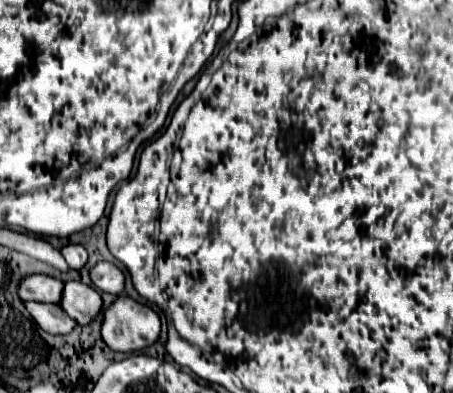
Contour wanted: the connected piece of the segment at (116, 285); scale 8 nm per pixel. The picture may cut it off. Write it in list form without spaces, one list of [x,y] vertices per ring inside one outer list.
[[[98,263],[90,269],[90,279],[100,291],[120,295],[124,291],[124,273],[112,263]]]

